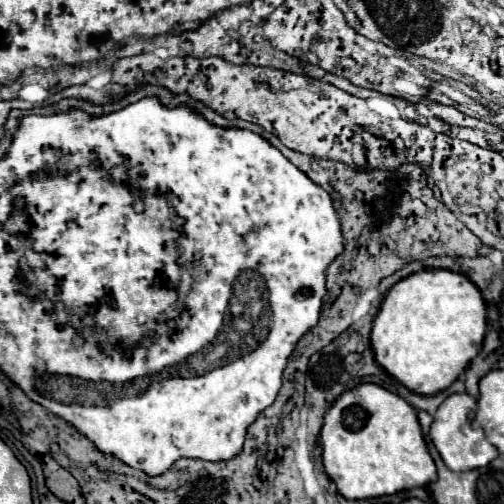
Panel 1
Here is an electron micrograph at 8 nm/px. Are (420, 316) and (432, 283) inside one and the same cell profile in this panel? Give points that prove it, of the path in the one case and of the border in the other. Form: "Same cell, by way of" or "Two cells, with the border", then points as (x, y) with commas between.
Same cell, by way of (428, 300)

